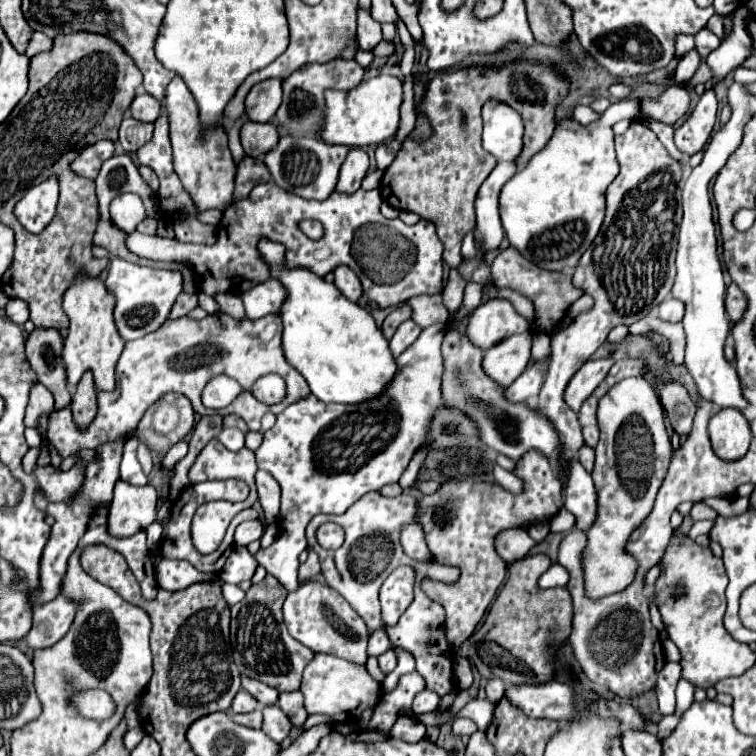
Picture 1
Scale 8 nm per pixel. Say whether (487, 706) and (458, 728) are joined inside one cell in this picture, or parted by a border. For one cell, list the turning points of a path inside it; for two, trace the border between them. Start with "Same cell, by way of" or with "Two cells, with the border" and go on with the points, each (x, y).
Two cells, with the border (455, 718), (467, 718), (471, 721), (474, 721), (475, 725), (477, 725), (478, 727), (478, 730)

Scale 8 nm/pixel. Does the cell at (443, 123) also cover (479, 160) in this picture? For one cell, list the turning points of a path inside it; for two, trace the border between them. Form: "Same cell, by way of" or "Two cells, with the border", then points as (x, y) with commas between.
Same cell, by way of (462, 143)

